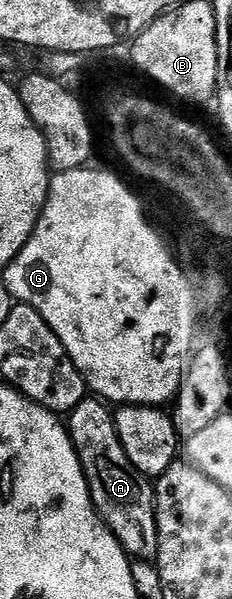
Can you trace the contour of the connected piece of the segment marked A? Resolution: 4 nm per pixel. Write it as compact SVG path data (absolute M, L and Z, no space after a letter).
M95 396L84 397L72 409L72 413L67 415L66 425L100 519L120 541L120 546L127 552L129 559L152 562L158 552L156 491L149 478L138 472L134 464L130 464L126 448L122 448L122 440L118 440L116 415L110 409L109 403Z

